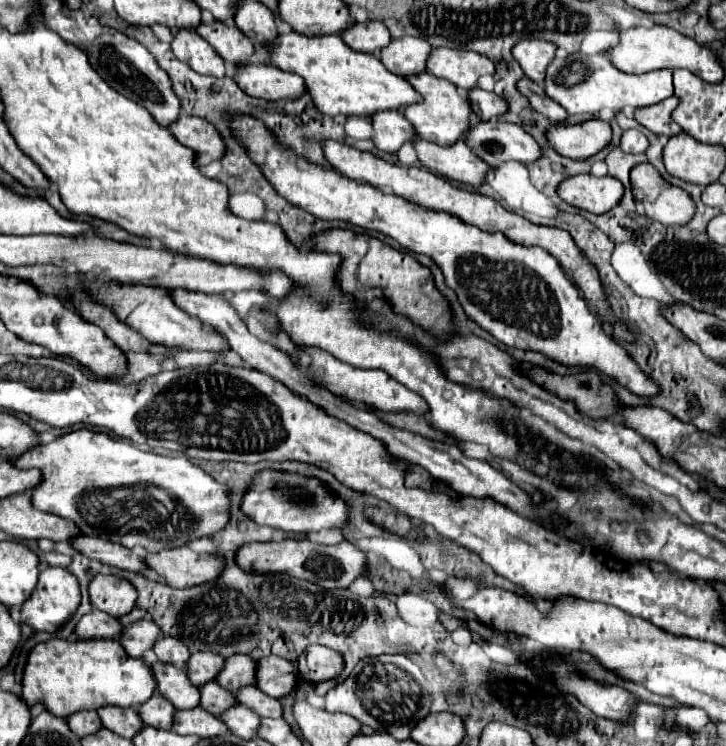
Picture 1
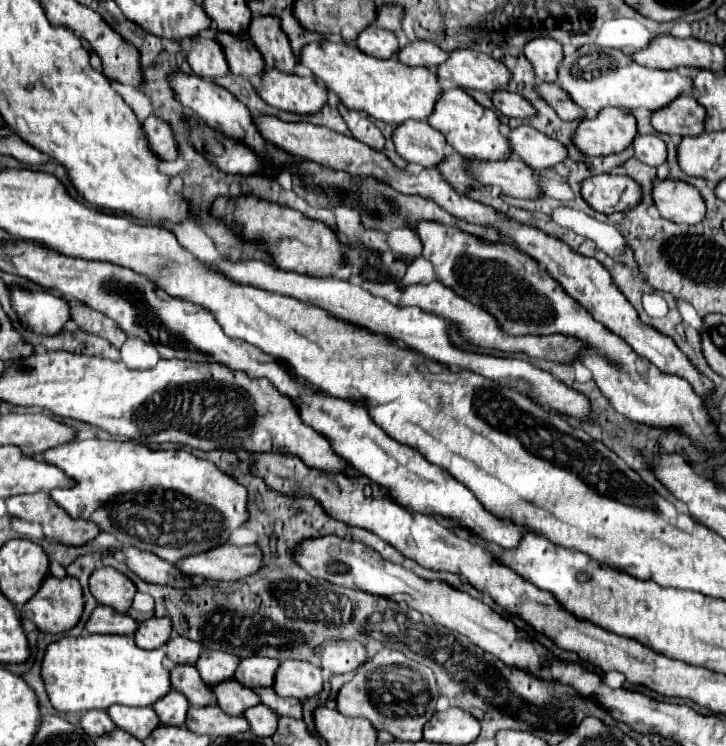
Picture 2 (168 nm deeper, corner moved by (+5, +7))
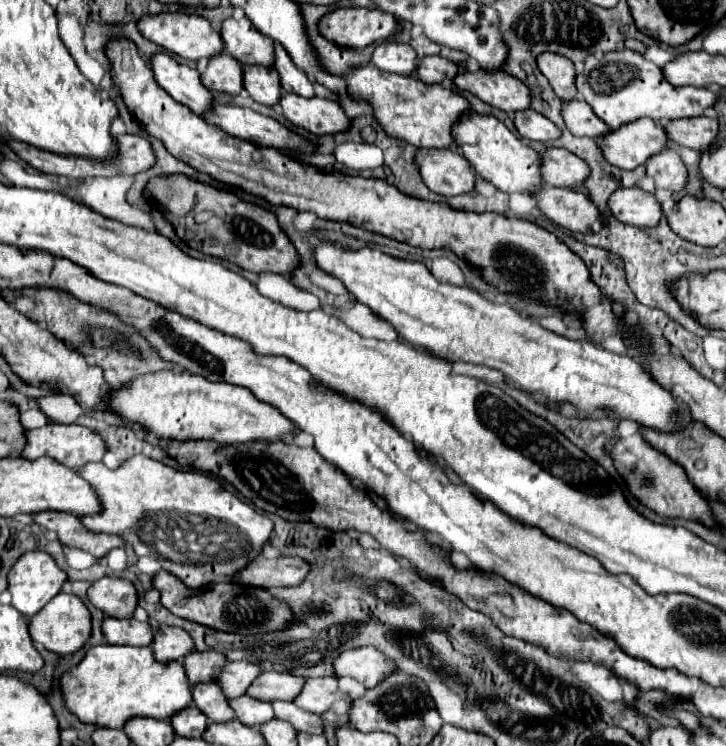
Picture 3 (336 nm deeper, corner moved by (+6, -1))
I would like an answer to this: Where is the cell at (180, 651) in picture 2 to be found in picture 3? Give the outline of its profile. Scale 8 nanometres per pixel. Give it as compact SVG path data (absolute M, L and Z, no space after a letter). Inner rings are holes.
M217 650L207 652L191 652L183 660L183 668L187 672L189 684L201 684L201 682L215 682L225 666L227 658Z

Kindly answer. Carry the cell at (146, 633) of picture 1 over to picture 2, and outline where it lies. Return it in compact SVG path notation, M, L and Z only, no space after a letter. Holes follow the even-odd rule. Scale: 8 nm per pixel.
M152 616L148 620L142 620L134 632L134 642L138 648L154 650L166 644L166 640L172 636L172 624L170 618L158 618Z

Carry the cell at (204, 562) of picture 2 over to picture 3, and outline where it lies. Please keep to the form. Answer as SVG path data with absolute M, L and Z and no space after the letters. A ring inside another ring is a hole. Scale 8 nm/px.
M259 556L253 564L239 572L239 580L243 584L253 584L257 588L283 588L283 586L297 586L311 570L309 562L303 558L283 556L283 558L265 558Z

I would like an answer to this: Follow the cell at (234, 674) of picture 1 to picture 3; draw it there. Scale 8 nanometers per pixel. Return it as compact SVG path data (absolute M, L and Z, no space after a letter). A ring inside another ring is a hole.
M263 672L249 688L249 696L263 700L263 702L273 702L273 700L285 700L293 702L301 688L305 684L305 678L293 676L289 672Z

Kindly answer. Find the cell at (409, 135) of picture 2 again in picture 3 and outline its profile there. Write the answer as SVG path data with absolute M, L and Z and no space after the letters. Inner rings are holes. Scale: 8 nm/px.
M419 148L415 162L423 176L423 182L441 196L471 194L477 174L471 164L457 150Z

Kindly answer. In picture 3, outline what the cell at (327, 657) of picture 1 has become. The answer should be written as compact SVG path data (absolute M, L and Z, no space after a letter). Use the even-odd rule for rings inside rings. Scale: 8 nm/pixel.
M371 646L343 652L333 666L337 676L351 676L361 684L365 684L367 688L377 686L397 670L391 658L387 658L383 652Z

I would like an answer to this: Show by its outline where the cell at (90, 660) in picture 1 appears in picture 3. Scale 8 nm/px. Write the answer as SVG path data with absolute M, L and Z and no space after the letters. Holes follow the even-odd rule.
M111 644L95 646L89 648L85 658L71 668L63 678L61 678L61 688L65 694L67 708L79 716L81 722L103 726L103 728L123 728L125 722L133 716L143 716L143 718L171 718L179 710L191 706L191 686L187 682L185 670L181 662L159 662L153 658L153 650L147 648L117 648Z

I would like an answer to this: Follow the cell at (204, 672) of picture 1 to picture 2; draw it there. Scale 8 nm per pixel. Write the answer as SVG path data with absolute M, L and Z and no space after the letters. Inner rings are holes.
M204 650L196 662L200 678L206 680L206 684L218 684L218 680L232 678L236 666L238 658L222 650Z

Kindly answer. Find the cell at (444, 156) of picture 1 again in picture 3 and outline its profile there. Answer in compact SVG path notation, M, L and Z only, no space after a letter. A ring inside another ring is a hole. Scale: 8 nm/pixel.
M543 186L533 198L539 202L539 208L547 218L571 232L585 234L591 232L595 224L607 224L607 220L601 216L601 212L589 200L589 196L579 190Z

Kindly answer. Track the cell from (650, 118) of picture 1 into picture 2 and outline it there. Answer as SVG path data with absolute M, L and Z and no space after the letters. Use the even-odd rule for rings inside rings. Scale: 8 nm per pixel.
M678 96L672 104L666 104L660 110L652 112L652 126L660 134L678 134L678 136L698 136L704 128L704 108L690 96Z

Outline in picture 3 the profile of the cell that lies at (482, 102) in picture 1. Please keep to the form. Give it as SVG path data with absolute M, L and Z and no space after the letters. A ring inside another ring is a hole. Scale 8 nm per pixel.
M531 108L529 112L515 112L515 126L523 138L529 138L535 142L549 142L561 136L561 130L549 118L541 116Z

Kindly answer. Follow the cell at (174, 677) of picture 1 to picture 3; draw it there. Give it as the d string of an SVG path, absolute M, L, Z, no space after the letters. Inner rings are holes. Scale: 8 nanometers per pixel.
M217 682L193 686L193 704L205 712L209 722L229 722L235 720L235 712L229 706L227 696L223 694Z

